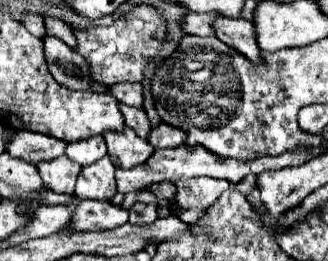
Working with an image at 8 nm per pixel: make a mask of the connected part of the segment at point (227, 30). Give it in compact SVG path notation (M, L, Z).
M218 16L214 22L216 28L216 36L228 44L230 48L238 50L240 54L244 54L246 58L250 58L250 62L254 64L262 64L262 56L260 56L260 46L258 46L258 38L256 38L256 26L250 20L244 18L226 18L226 16Z

